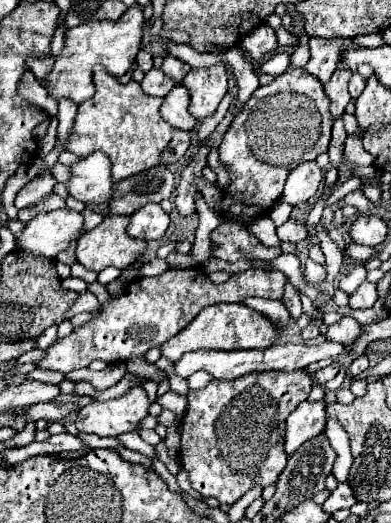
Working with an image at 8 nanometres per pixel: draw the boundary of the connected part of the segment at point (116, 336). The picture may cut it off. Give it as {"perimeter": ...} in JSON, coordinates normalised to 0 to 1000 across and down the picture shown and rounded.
{"perimeter":[[[430,512],[409,528],[353,532],[312,566],[281,570],[256,589],[256,600],[240,612],[189,627],[169,646],[143,646],[118,665],[118,681],[92,692],[92,700],[107,707],[184,711],[194,704],[220,704],[240,688],[286,696],[322,692],[343,681],[368,681],[384,665],[414,662],[425,650],[471,631],[522,585],[558,577],[624,577],[624,570],[634,566],[721,574],[729,535],[731,528],[721,520],[629,516],[619,524],[588,528],[588,535],[573,543],[542,543],[532,528],[506,512]]]}

